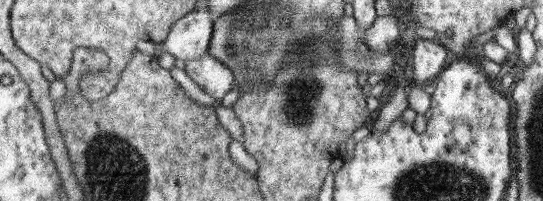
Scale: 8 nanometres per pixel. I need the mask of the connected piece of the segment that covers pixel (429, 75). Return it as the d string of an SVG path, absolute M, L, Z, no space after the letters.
M417 42L411 54L411 72L413 82L425 88L429 82L437 78L445 64L445 46L437 42Z

